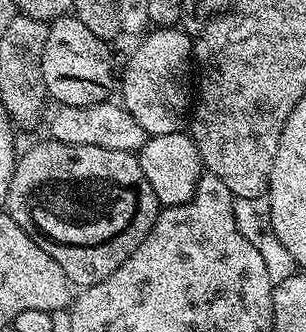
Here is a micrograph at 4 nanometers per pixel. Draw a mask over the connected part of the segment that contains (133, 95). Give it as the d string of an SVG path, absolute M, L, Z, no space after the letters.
M158 27L150 30L138 43L141 44L132 48L126 69L119 75L119 91L125 94L123 106L129 110L131 117L135 117L135 121L139 121L139 125L143 125L146 136L181 131L191 111L189 67L191 71L194 40L177 27Z

